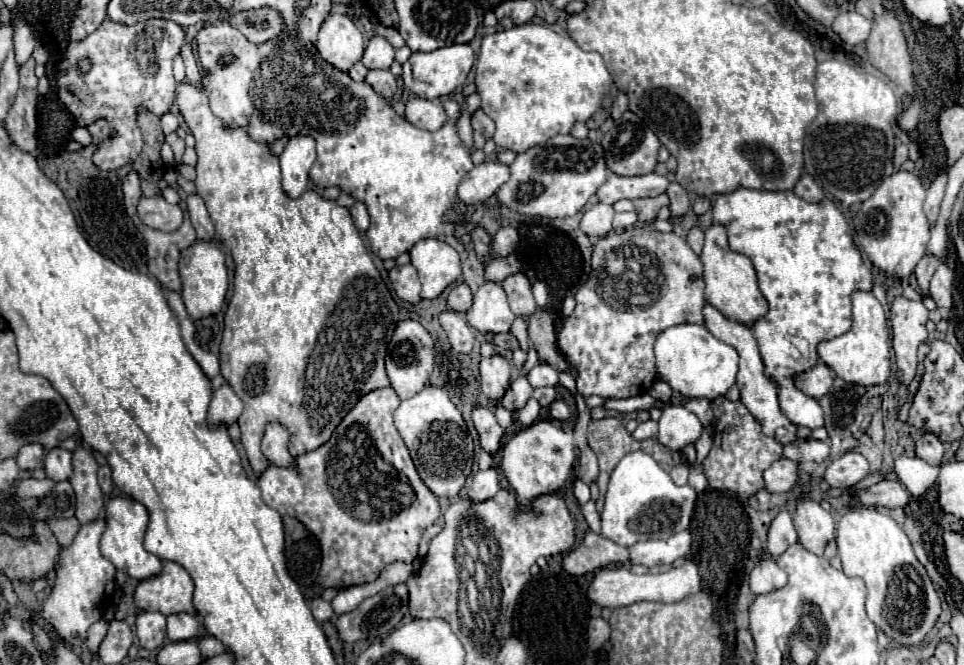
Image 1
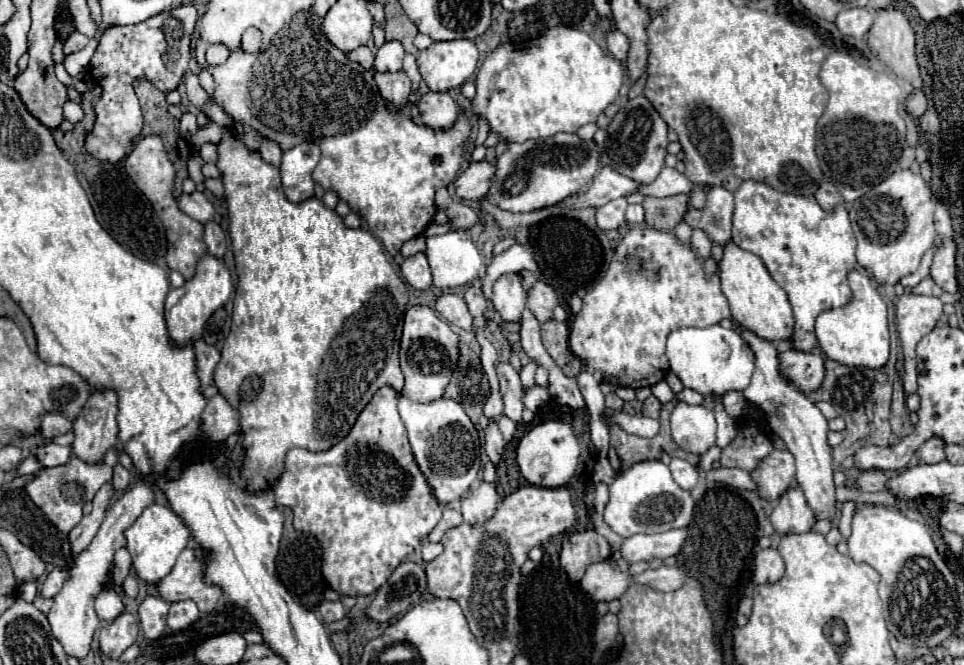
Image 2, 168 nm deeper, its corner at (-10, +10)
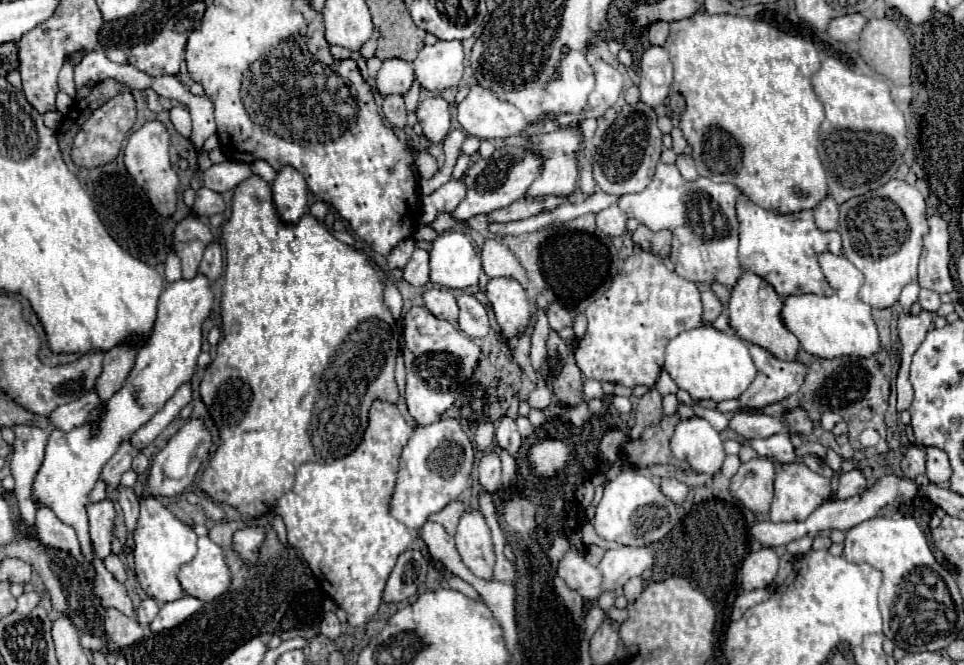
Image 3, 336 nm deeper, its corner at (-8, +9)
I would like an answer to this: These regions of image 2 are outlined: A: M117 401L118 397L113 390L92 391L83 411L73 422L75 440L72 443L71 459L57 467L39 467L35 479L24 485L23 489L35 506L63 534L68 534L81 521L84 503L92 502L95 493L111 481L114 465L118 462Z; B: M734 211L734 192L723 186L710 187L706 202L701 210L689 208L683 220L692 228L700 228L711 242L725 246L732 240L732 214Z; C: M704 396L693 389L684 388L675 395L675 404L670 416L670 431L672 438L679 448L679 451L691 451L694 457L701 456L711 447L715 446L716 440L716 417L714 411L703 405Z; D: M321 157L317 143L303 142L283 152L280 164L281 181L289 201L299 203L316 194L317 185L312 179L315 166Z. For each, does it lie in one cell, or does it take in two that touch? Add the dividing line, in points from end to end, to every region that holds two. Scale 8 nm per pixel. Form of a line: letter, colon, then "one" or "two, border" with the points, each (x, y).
A: two, border (116, 448), (112, 447), (98, 463), (84, 462), (74, 453), (72, 454)
B: one
C: two, border (675, 402), (682, 401), (689, 404), (702, 404)
D: one

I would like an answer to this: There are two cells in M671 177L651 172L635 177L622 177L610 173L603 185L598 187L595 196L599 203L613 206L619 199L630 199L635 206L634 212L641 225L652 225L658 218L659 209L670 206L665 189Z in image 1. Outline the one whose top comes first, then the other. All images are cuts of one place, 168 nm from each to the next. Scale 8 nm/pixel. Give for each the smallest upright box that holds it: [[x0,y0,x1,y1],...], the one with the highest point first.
[[595,172,671,206],[633,195,670,225]]

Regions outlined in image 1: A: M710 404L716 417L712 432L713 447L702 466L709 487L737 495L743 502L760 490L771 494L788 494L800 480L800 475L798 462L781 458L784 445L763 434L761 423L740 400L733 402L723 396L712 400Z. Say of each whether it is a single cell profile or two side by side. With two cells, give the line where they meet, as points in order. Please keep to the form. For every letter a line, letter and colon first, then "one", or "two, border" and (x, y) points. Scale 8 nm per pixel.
A: two, border (780, 458), (775, 460), (762, 473), (764, 489)

